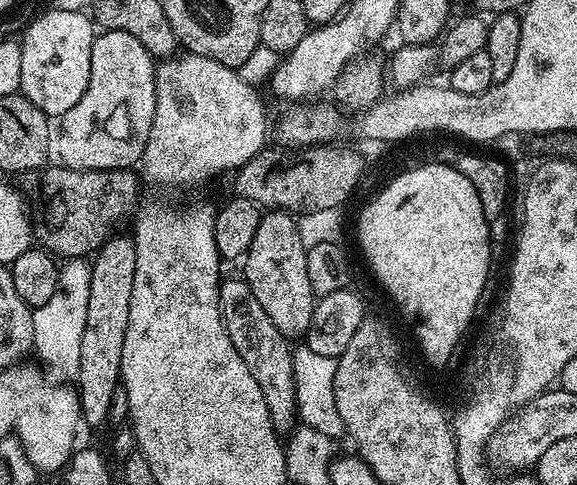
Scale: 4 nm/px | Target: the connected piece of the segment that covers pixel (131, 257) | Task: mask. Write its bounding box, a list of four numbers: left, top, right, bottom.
[77,234,136,427]

